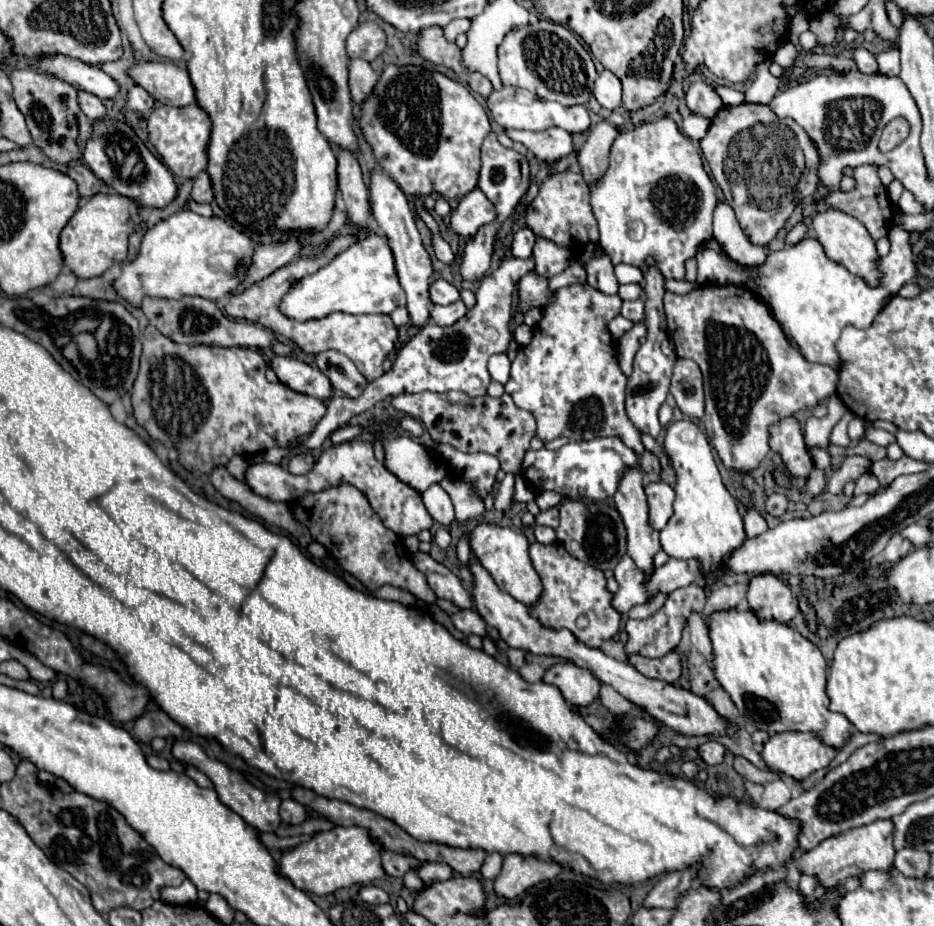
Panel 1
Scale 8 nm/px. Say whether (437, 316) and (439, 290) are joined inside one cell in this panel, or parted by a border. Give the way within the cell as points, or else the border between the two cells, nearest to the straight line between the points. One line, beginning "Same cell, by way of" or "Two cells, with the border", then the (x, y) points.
Two cells, with the border (433, 304), (454, 304), (454, 302), (459, 302), (461, 299)

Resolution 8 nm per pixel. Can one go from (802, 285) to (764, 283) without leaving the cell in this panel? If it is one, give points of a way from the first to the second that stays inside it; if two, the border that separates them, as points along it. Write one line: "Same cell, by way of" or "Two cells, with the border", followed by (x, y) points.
Same cell, by way of (786, 279)

